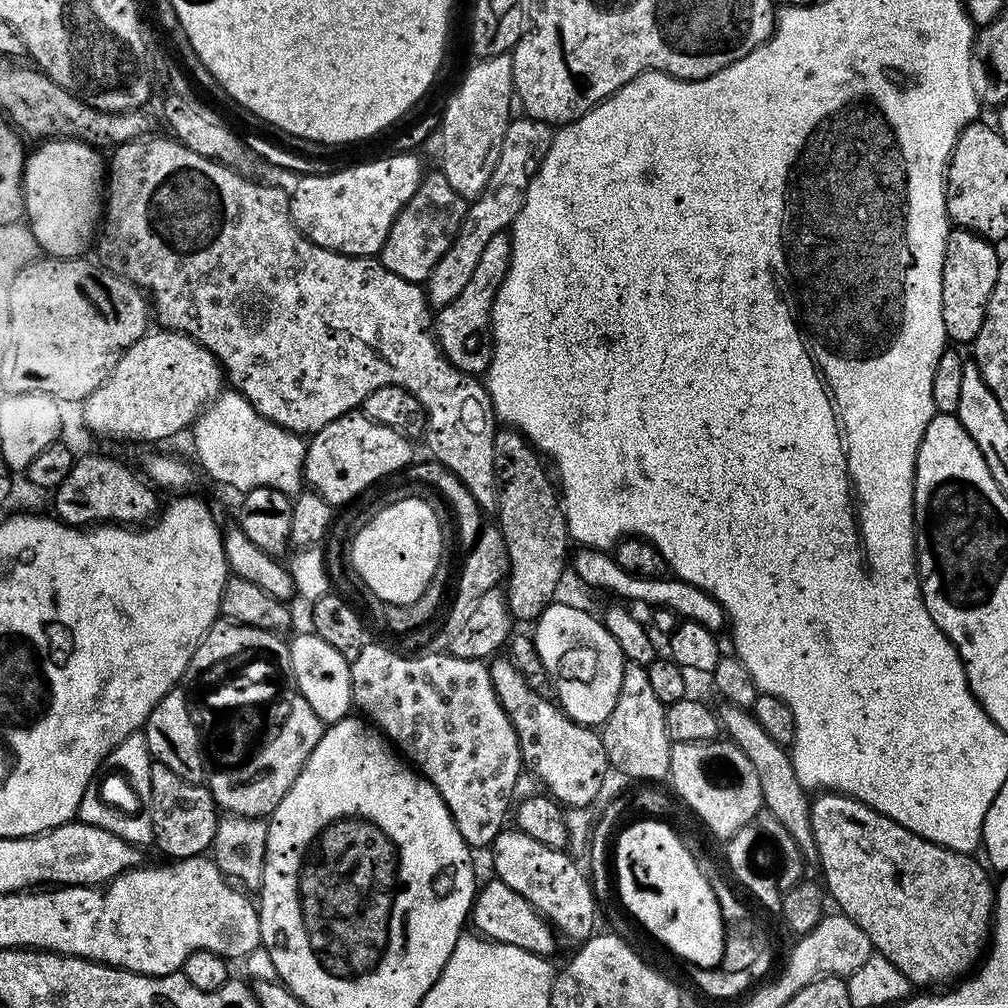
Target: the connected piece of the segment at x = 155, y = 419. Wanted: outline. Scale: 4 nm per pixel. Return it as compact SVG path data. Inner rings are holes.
M149 330L145 332L142 338L138 338L138 342L134 342L134 346L130 346L130 350L126 350L126 354L122 354L122 358L118 360L118 366L114 366L110 378L106 382L102 382L102 386L98 386L98 390L94 390L94 394L90 394L82 401L84 424L94 435L109 436L112 440L168 440L171 436L178 435L183 428L186 428L186 430L191 429L196 421L196 417L220 395L225 384L226 377L223 368L214 358L214 354L210 354L210 350L206 350L198 341L181 332Z

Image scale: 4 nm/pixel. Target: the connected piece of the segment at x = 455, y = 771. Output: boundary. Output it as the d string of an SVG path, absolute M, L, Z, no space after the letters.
M368 642L365 643L364 648L354 658L351 665L350 682L352 683L353 705L355 705L357 709L361 708L361 710L365 712L363 715L367 717L369 721L374 722L375 727L399 749L403 759L407 761L409 765L415 766L420 775L434 785L440 797L446 802L446 806L450 810L450 814L458 826L459 833L463 840L467 842L468 846L474 850L479 850L479 848L482 847L484 847L484 849L489 847L493 841L496 840L499 832L505 827L506 821L504 821L504 819L506 819L507 816L509 819L510 809L514 804L514 800L511 800L512 791L515 790L516 783L520 780L522 761L520 758L518 734L514 730L514 726L510 722L506 710L502 710L502 702L498 702L498 698L494 694L494 686L490 682L490 674L488 673L485 661L454 658L447 654L441 654L441 656L399 656L398 653L391 652L390 649L383 648L380 644Z

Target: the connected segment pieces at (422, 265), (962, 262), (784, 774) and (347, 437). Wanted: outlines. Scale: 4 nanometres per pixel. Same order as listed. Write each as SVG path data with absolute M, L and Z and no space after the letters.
M429 171L420 181L418 190L414 190L414 198L410 198L410 202L402 206L398 218L394 218L378 257L380 264L386 266L390 274L406 278L406 282L423 285L432 275L434 266L438 266L438 258L446 254L460 233L465 211L465 197L460 196L450 182L446 182L443 172Z
M956 228L948 233L942 266L942 326L945 337L951 343L953 340L956 344L971 345L978 330L982 330L986 306L990 302L994 282L998 282L1002 259L1001 253L996 253L996 248L993 241L984 240L964 228Z
M724 706L721 709L718 712L720 727L726 733L727 739L739 746L742 754L746 754L746 758L750 758L754 770L758 770L758 786L762 786L763 807L770 814L774 814L774 818L778 818L778 822L782 822L782 826L786 826L786 830L790 830L794 842L798 842L804 857L815 857L812 800L802 786L802 782L798 782L798 774L794 774L789 749L783 744L774 742L774 738L770 738L770 734L766 734L766 730L762 730L762 726L758 726L758 722L749 709L731 706Z
M363 411L348 412L312 433L305 450L303 479L307 487L328 504L348 504L383 476L399 468L407 469L414 460L412 444L413 441L403 432L374 422Z

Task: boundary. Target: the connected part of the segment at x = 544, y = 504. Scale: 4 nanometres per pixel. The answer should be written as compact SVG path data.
M504 426L497 431L496 437L494 438L494 478L496 479L496 507L494 509L494 515L496 515L495 523L500 529L502 538L506 542L508 547L508 555L510 557L510 571L506 577L506 595L508 598L508 611L512 614L513 621L520 622L520 620L528 620L528 622L535 622L539 616L544 613L545 608L549 604L553 603L554 597L552 596L556 592L556 587L560 584L560 579L564 576L564 563L569 563L570 552L568 556L568 544L570 545L570 537L568 534L568 523L564 517L564 510L562 507L561 497L558 495L557 489L554 487L553 477L550 475L548 477L548 472L546 469L540 465L540 460L542 461L541 453L537 452L535 448L532 447L532 443L529 442L526 437L521 434L521 432L516 431L515 428L511 426Z

